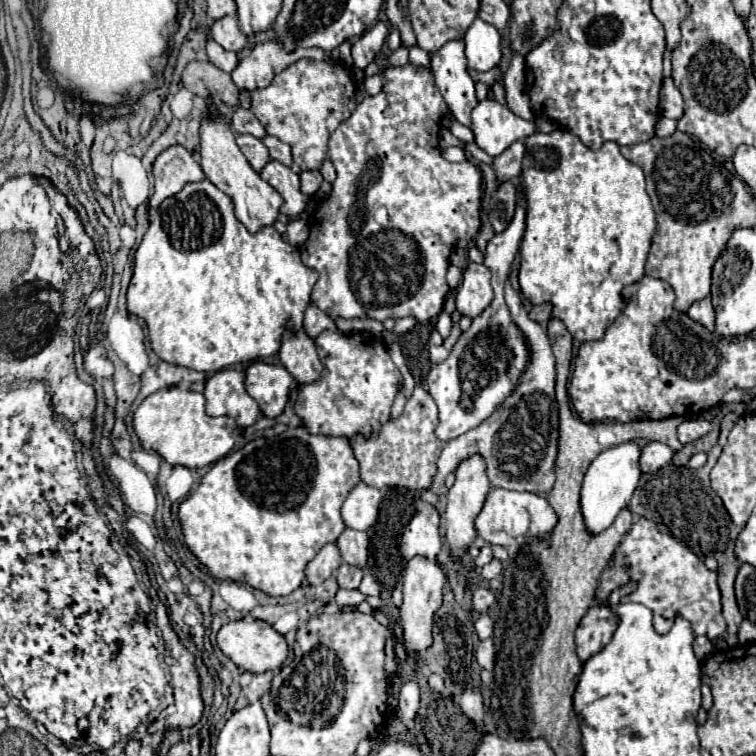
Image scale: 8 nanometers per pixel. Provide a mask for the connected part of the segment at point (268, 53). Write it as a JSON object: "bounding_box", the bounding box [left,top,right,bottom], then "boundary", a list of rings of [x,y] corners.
{"bounding_box":[231,40,331,90],"boundary":[[[269,40],[263,44],[255,44],[249,56],[245,56],[237,70],[233,70],[231,78],[241,90],[257,90],[267,88],[275,74],[285,70],[287,66],[295,64],[301,58],[315,58],[315,60],[329,61],[331,53],[321,48],[283,48],[277,40]]]}

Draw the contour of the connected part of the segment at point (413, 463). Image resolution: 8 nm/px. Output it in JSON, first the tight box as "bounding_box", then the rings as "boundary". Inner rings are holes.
{"bounding_box":[349,384,445,492],"boundary":[[[415,384],[415,390],[409,396],[403,414],[399,418],[389,418],[375,438],[365,434],[355,434],[353,438],[349,438],[355,458],[361,466],[361,480],[375,488],[397,486],[413,492],[429,490],[437,474],[437,458],[445,448],[445,442],[435,436],[437,424],[437,404],[423,388],[423,384]]]}

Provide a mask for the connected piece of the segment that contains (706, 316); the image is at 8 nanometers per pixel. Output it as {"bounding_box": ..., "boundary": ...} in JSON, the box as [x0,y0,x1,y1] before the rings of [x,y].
{"bounding_box":[687,298,715,330],"boundary":[[[703,298],[703,300],[697,300],[689,306],[687,314],[695,320],[695,322],[701,322],[703,326],[707,326],[707,330],[715,330],[715,308],[711,304],[711,298]]]}

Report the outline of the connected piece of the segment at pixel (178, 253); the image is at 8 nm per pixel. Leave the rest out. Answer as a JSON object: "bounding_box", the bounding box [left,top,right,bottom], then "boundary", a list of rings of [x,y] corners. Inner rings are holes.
{"bounding_box":[127,180,317,372],"boundary":[[[201,180],[201,182],[193,182],[189,186],[185,186],[185,190],[181,190],[179,194],[175,194],[173,198],[167,198],[157,214],[153,214],[149,230],[143,236],[143,242],[139,244],[137,252],[135,252],[135,266],[133,266],[133,278],[127,290],[127,310],[139,318],[145,320],[147,324],[147,332],[149,332],[149,342],[151,342],[151,350],[165,362],[175,364],[175,366],[183,366],[183,368],[191,368],[197,372],[219,372],[227,366],[233,364],[241,364],[241,362],[255,362],[259,358],[267,358],[279,352],[281,348],[281,340],[283,334],[287,330],[291,332],[299,332],[303,326],[303,314],[309,306],[309,296],[311,296],[311,288],[317,282],[317,272],[311,268],[305,268],[301,264],[299,258],[299,250],[295,246],[291,246],[289,242],[285,242],[281,238],[281,234],[273,228],[273,226],[265,226],[259,232],[251,234],[235,216],[233,210],[233,200],[223,194],[221,190],[217,190],[209,180]]]}

